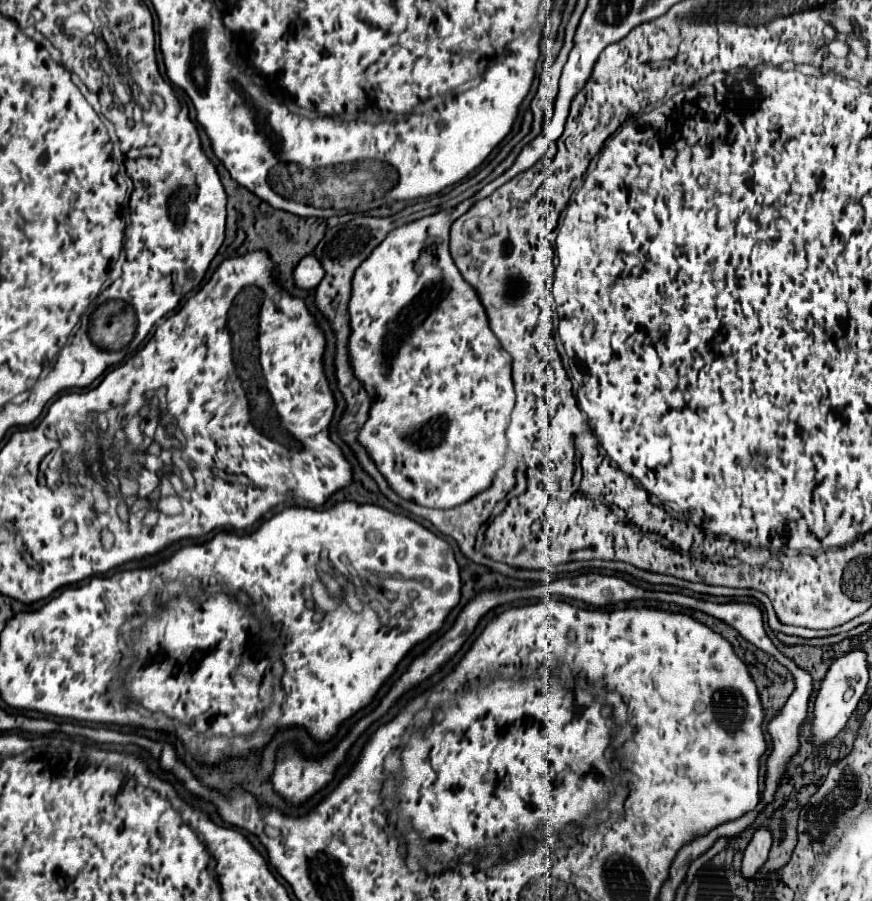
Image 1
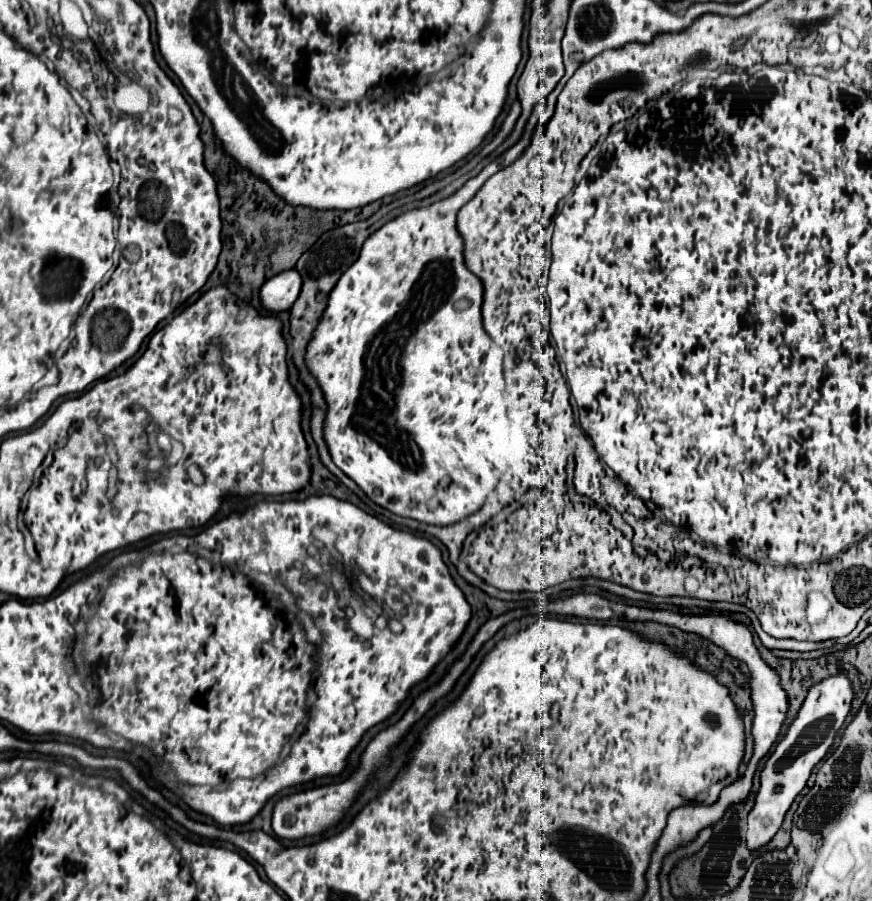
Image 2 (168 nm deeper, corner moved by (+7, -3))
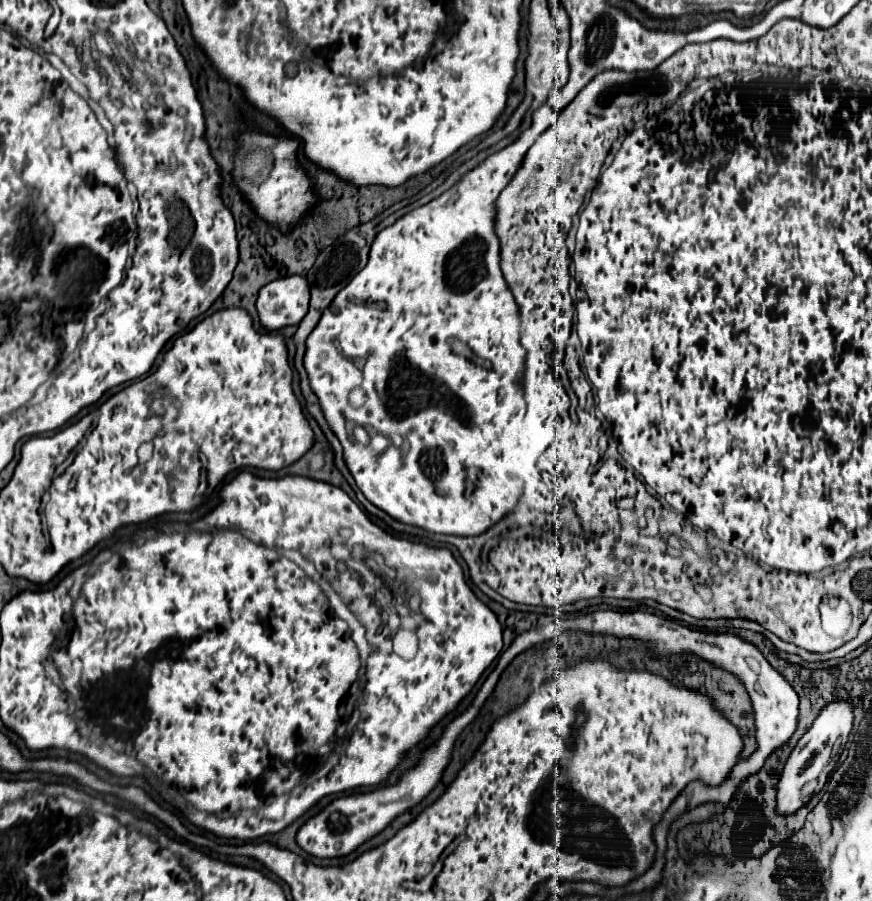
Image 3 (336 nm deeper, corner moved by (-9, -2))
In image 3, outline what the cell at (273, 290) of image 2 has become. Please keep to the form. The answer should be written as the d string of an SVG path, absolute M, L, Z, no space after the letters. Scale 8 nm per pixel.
M304 275L276 279L260 289L256 307L260 323L268 329L298 325L308 311L310 287Z

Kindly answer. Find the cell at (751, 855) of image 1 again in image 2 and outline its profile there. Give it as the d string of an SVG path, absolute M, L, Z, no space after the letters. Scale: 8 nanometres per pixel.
M844 674L830 676L812 690L808 690L808 696L796 716L796 720L790 724L786 736L782 742L778 742L774 754L768 758L764 770L760 772L760 790L756 794L754 808L748 814L748 848L758 850L760 846L768 844L772 836L780 830L784 814L792 806L794 798L804 790L814 766L826 756L830 750L836 732L842 728L848 712L850 712L850 702L854 698L852 684Z

